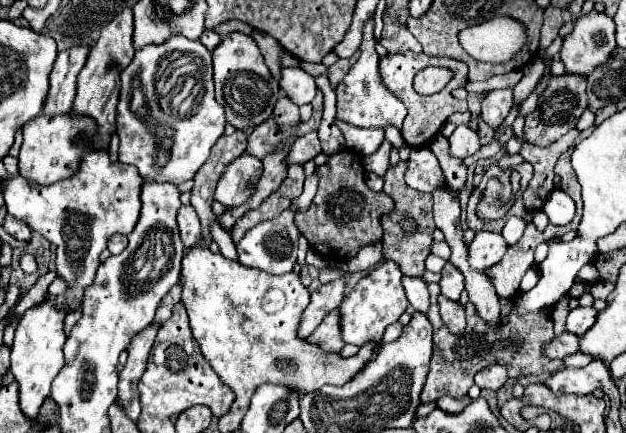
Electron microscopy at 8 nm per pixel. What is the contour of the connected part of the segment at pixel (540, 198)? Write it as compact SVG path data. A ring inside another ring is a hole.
M574 128L568 134L564 134L558 142L546 148L534 146L530 142L522 144L522 150L520 150L522 158L534 166L534 176L528 188L522 192L522 200L528 210L540 210L544 206L546 196L554 190L554 164L560 158L560 154L564 154L574 144L576 136L578 136L578 130Z

